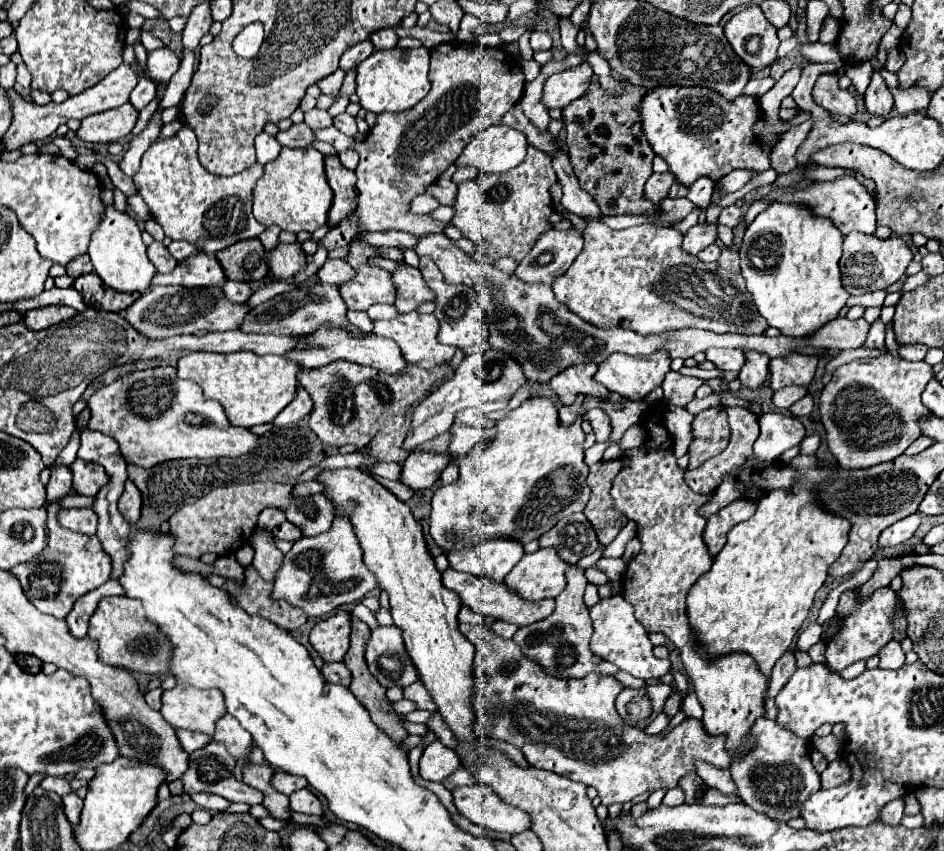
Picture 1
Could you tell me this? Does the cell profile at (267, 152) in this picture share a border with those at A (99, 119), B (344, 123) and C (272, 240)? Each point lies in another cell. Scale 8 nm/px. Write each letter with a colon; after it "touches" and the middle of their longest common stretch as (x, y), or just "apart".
A: apart
B: apart
C: apart

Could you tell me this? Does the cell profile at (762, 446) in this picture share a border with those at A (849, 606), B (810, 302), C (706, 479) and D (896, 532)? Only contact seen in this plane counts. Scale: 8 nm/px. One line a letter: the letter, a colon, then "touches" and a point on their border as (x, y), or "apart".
A: apart
B: apart
C: touches (754, 443)
D: apart

